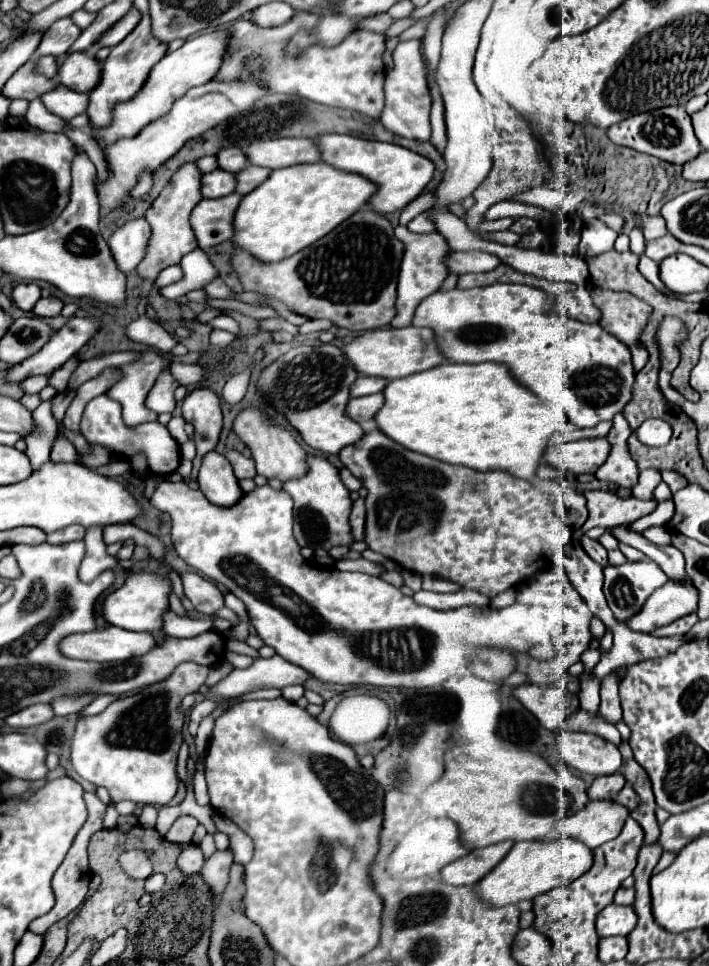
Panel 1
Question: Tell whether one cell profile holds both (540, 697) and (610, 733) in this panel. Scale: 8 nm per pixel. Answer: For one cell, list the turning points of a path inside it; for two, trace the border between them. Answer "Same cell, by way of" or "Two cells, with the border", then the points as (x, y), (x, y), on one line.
Two cells, with the border (565, 729), (565, 721), (568, 719), (568, 716), (571, 716), (574, 712), (577, 712), (577, 709), (579, 708)

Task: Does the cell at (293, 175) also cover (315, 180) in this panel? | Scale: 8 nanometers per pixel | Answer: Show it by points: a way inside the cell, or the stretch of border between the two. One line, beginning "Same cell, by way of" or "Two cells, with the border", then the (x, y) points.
Same cell, by way of (304, 182)

